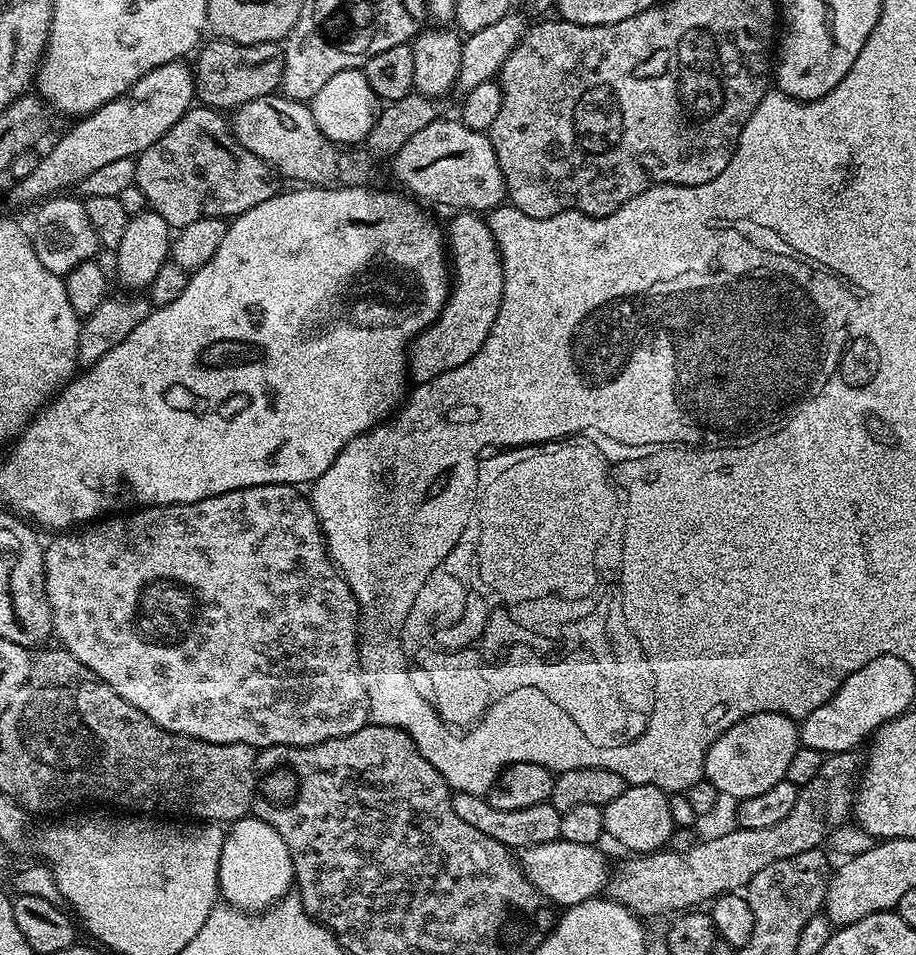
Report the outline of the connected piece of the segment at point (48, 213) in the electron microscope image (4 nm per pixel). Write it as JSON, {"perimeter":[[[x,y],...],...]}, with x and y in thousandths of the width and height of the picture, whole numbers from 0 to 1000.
{"perimeter":[[[62,203],[47,210],[38,219],[39,240],[34,240],[33,243],[41,274],[46,274],[50,283],[67,291],[73,289],[76,283],[81,283],[81,279],[102,271],[110,263],[107,245],[103,245],[103,237],[98,237],[98,228],[94,228],[92,209],[81,209],[72,204],[76,203]]]}

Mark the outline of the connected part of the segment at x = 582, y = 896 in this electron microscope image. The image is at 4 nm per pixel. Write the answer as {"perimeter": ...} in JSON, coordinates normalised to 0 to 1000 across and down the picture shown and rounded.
{"perimeter":[[[610,879],[605,882],[592,882],[587,886],[579,886],[567,893],[566,904],[572,912],[572,917],[583,929],[604,948],[619,953],[628,947],[634,947],[641,942],[654,939],[660,933],[666,916],[666,904],[655,893],[656,889],[650,884],[636,884],[635,882],[618,882]]]}

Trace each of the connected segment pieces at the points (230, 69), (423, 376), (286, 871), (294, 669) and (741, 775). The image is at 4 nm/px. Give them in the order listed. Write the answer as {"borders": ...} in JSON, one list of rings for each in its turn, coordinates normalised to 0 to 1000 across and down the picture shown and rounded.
{"borders":[[[[231,40],[225,46],[217,51],[212,66],[214,105],[222,112],[257,115],[283,101],[298,99],[307,91],[310,52],[305,45],[257,46],[250,42]]],[[[502,222],[489,235],[487,243],[487,264],[491,269],[491,305],[489,314],[481,323],[479,331],[472,340],[450,355],[445,364],[445,396],[451,403],[467,402],[478,392],[487,392],[487,387],[496,387],[496,383],[504,383],[504,379],[513,379],[522,366],[531,358],[535,350],[535,341],[539,341],[539,333],[544,333],[544,320],[548,320],[548,299],[550,284],[546,273],[546,261],[541,259],[541,250],[533,240],[532,229],[514,222]]],[[[278,852],[252,860],[242,882],[238,924],[243,946],[260,951],[263,955],[283,957],[296,951],[298,947],[305,947],[316,937],[321,918],[314,887],[312,882],[308,882],[303,869],[283,859]]],[[[291,507],[290,509],[273,509],[264,513],[251,513],[229,521],[221,521],[216,526],[206,528],[177,528],[164,532],[141,535],[139,538],[122,538],[117,542],[110,542],[104,547],[96,547],[82,555],[70,555],[57,566],[51,566],[48,576],[48,613],[50,614],[50,626],[57,640],[57,661],[60,669],[74,682],[90,693],[111,714],[119,716],[123,723],[142,739],[155,743],[159,752],[164,752],[172,760],[177,760],[187,766],[193,766],[207,773],[216,773],[225,777],[235,779],[271,779],[274,783],[285,784],[295,781],[338,781],[340,779],[350,779],[365,773],[373,773],[395,764],[397,759],[403,757],[402,753],[402,732],[400,731],[400,718],[395,718],[395,702],[393,701],[393,681],[391,677],[391,654],[393,652],[393,637],[389,634],[384,619],[372,603],[362,585],[358,583],[358,573],[354,570],[354,560],[349,554],[349,543],[343,538],[340,527],[326,519],[324,512],[318,507]]],[[[833,746],[810,752],[810,756],[797,760],[797,764],[793,764],[793,769],[785,771],[779,781],[773,783],[769,816],[774,817],[786,828],[787,835],[795,837],[796,834],[800,840],[836,831],[841,823],[856,816],[862,794],[867,794],[874,781],[873,763],[870,755],[862,750]]]]}

